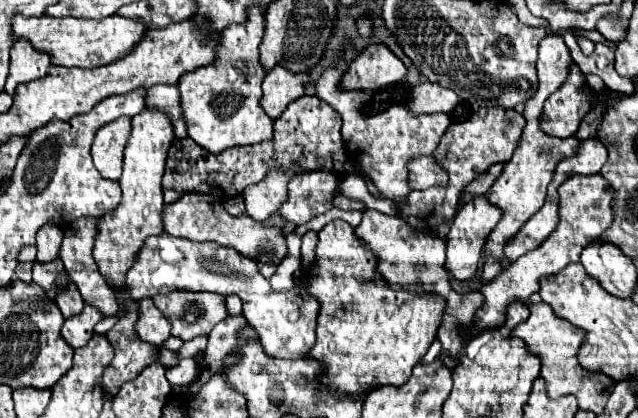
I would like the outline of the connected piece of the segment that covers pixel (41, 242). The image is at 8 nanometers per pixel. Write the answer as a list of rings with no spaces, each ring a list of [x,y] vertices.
[[[49,223],[49,225],[43,225],[37,233],[37,257],[35,261],[41,261],[41,263],[49,263],[49,261],[55,261],[59,257],[59,245],[63,241],[63,233],[57,225]]]

